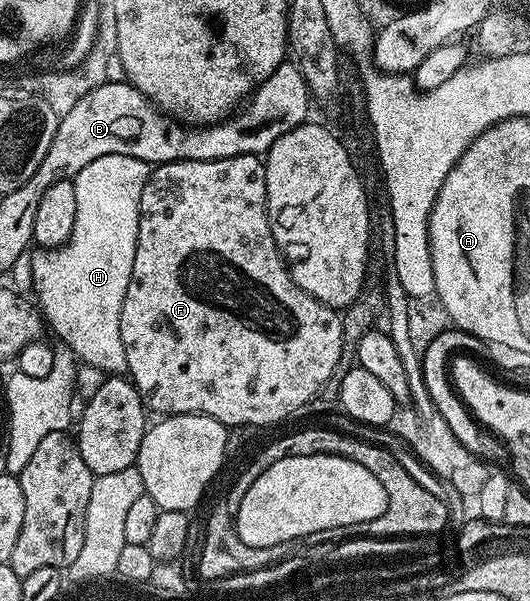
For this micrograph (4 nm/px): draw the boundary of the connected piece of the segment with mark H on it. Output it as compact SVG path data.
M103 155L87 163L87 167L83 167L83 171L79 171L71 181L75 187L75 227L68 243L58 249L32 254L32 292L37 293L36 304L51 333L58 337L58 342L72 349L78 362L86 361L93 369L109 369L105 371L117 375L124 374L127 370L127 355L123 351L123 339L119 335L119 319L131 271L135 267L141 196L150 172L148 161L140 161L131 155Z

